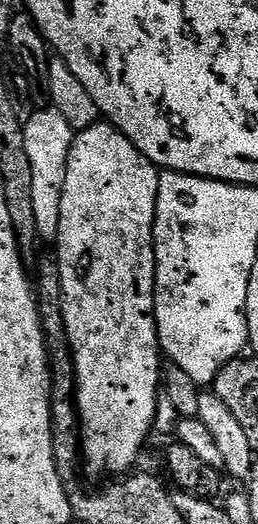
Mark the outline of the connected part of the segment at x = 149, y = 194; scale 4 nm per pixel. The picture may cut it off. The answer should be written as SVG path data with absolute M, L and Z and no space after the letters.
M98 122L86 130L75 133L70 146L70 158L66 162L66 182L58 194L60 217L56 220L56 249L54 255L60 261L62 294L64 295L64 325L68 341L72 347L72 357L76 367L76 411L78 427L82 437L82 460L92 470L124 474L136 460L136 455L144 448L148 440L148 431L156 420L156 399L162 396L162 353L160 339L156 333L156 250L152 246L152 227L156 217L156 198L160 172L156 165L123 136L118 129L107 122Z

